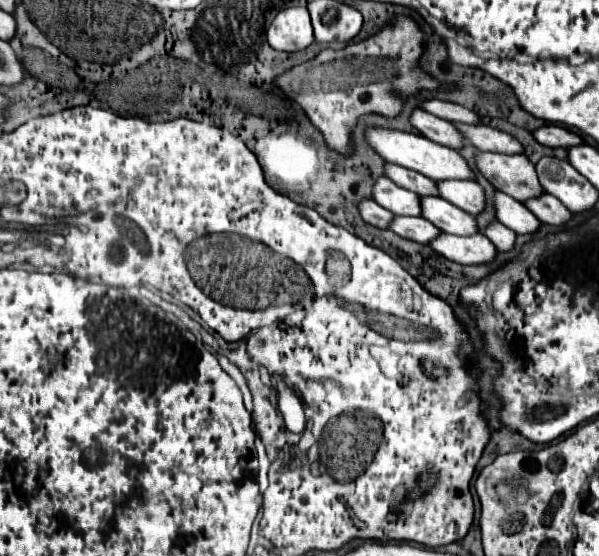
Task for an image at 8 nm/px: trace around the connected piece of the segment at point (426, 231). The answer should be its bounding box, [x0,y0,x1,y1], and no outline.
[389,216,441,244]

